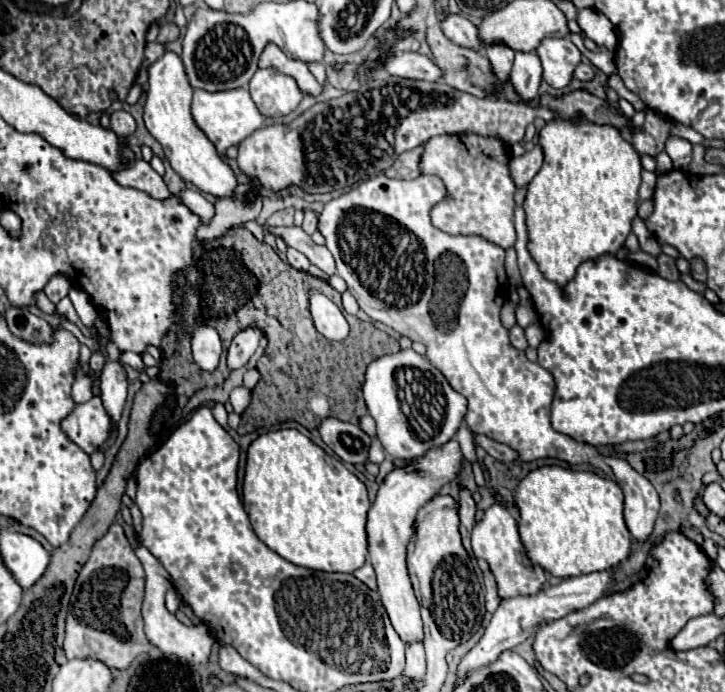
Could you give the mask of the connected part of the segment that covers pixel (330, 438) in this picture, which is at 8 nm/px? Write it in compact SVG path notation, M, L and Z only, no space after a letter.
M325 418L319 426L321 440L349 464L361 464L367 458L371 438L355 424L341 422L335 418Z

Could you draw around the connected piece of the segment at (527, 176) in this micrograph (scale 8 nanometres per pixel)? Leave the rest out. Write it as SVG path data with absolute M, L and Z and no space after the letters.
M539 144L531 152L525 152L519 158L511 158L509 168L511 168L513 182L517 186L529 184L533 180L533 176L539 172L541 164L543 164L543 148L539 148Z

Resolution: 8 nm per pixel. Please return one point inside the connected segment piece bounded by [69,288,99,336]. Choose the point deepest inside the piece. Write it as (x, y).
(80, 300)

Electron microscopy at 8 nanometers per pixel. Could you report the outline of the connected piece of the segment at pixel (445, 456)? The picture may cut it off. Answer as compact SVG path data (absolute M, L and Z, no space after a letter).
M449 440L445 446L437 450L429 450L423 458L419 458L415 464L397 468L381 482L377 498L369 510L367 518L367 536L369 536L369 562L375 568L377 584L379 584L379 596L381 602L391 618L391 624L395 632L401 636L405 644L423 642L423 622L419 616L419 602L415 600L413 586L407 574L405 566L405 548L413 534L413 520L417 510L429 502L437 490L453 480L461 468L461 450L455 440Z

